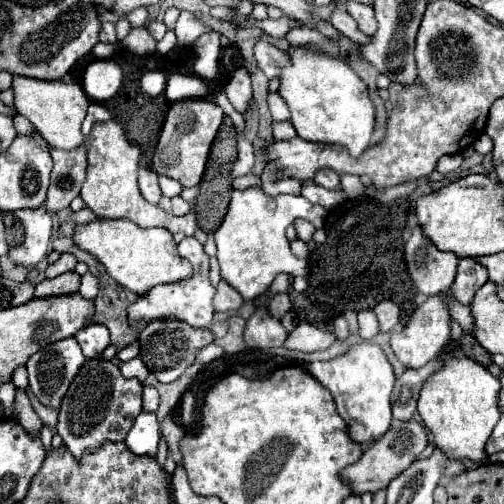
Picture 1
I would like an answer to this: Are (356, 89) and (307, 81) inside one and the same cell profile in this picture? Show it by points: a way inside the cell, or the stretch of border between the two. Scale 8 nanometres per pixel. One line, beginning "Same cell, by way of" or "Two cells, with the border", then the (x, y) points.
Same cell, by way of (332, 75)

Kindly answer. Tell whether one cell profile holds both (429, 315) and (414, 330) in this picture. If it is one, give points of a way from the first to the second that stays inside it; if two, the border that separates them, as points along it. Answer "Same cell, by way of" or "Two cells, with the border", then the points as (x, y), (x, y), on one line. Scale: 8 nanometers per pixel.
Same cell, by way of (419, 321)

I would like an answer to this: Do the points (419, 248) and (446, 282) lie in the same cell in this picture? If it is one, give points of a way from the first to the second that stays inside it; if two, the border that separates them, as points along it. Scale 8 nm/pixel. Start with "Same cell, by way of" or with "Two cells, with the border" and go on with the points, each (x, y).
Same cell, by way of (430, 266)

